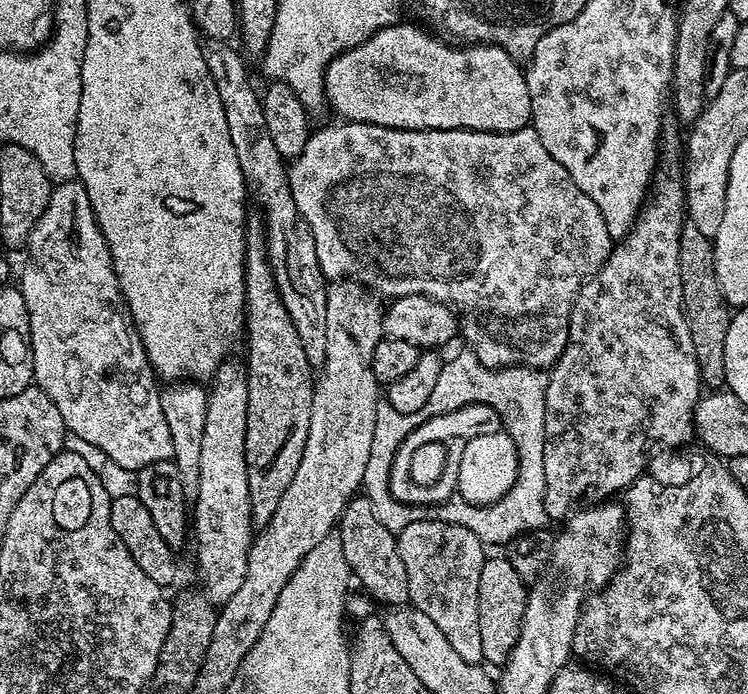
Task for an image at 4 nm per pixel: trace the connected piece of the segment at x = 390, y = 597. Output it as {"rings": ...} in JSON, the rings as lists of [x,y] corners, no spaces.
{"rings":[[[357,494],[348,501],[338,521],[338,536],[339,532],[340,552],[349,570],[356,575],[357,582],[380,604],[407,605],[410,582],[406,582],[406,565],[398,550],[397,533],[391,532],[374,518],[371,503],[363,494]]]}

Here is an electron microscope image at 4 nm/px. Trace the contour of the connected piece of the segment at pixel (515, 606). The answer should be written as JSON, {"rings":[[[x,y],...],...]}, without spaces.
{"rings":[[[489,555],[478,578],[478,631],[482,633],[482,654],[489,665],[503,666],[507,662],[520,637],[527,605],[526,581],[518,578],[507,555]]]}

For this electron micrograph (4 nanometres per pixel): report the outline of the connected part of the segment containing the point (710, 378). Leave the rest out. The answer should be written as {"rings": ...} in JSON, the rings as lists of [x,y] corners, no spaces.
{"rings":[[[685,222],[678,238],[678,266],[682,270],[684,317],[686,326],[690,326],[690,339],[694,341],[694,358],[698,358],[701,381],[709,389],[720,390],[725,387],[726,330],[730,330],[732,312],[718,286],[712,242],[713,237],[701,234],[698,226]]]}

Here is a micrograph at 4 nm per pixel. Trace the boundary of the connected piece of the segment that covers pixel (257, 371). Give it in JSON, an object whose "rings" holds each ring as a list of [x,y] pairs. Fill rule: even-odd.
{"rings":[[[249,215],[246,220],[246,254],[244,255],[244,281],[246,282],[246,298],[244,299],[244,316],[246,319],[246,344],[248,340],[248,360],[246,359],[246,371],[248,373],[248,397],[246,398],[246,474],[250,482],[250,514],[253,525],[257,529],[264,529],[274,518],[274,510],[278,510],[278,502],[282,502],[282,494],[290,486],[294,474],[298,470],[298,462],[302,462],[302,450],[306,450],[306,438],[310,434],[310,414],[312,413],[312,394],[314,391],[314,365],[306,358],[306,346],[302,346],[302,338],[298,338],[298,330],[294,328],[294,322],[290,320],[290,314],[286,306],[282,304],[282,298],[278,294],[278,286],[274,278],[274,270],[268,261],[268,238],[264,221],[259,215]]]}

